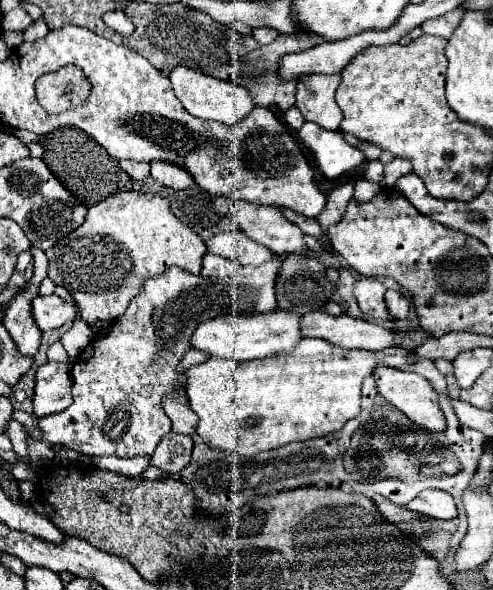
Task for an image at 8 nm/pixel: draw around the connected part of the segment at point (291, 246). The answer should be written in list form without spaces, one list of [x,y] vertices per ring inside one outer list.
[[[232,200],[230,214],[248,238],[268,246],[274,254],[306,254],[308,250],[304,244],[304,232],[296,224],[288,222],[274,206]]]

